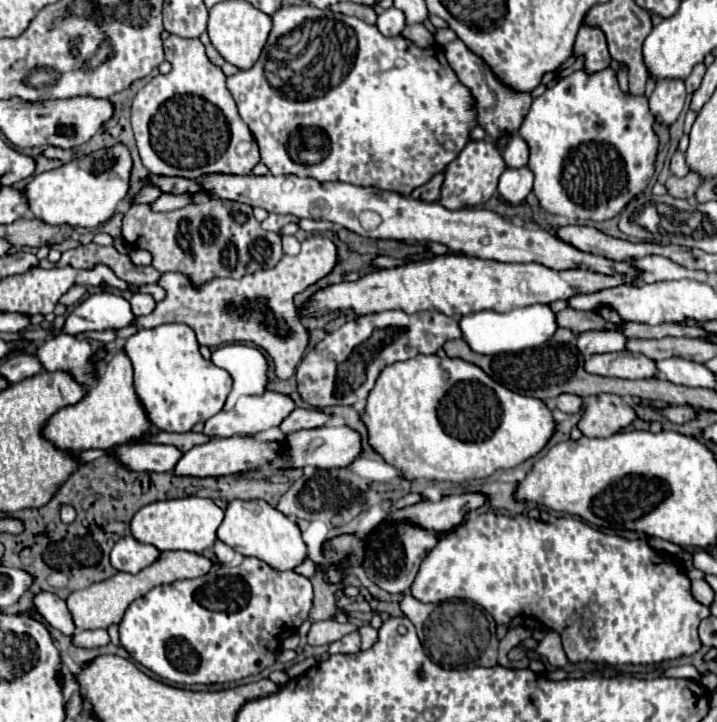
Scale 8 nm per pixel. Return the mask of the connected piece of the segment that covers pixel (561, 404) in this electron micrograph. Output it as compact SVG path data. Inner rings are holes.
M560 394L556 398L556 408L560 412L566 412L566 414L572 414L572 412L578 412L582 406L582 398L580 396L574 396L574 394Z

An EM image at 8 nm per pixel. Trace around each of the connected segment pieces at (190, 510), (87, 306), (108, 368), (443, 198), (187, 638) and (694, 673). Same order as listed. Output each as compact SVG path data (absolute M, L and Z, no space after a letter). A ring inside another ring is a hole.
M188 496L180 500L162 500L140 508L132 522L130 530L132 536L142 544L152 544L158 550L188 550L188 552L202 552L216 542L216 528L224 520L224 512L210 500Z
M98 292L78 304L66 318L64 332L80 334L92 330L118 330L130 326L136 316L130 310L128 300L118 294Z
M120 350L110 358L110 362L104 364L98 380L88 388L86 396L80 402L64 406L48 418L48 422L42 428L42 436L56 448L66 452L80 452L92 448L108 450L114 444L124 444L130 442L130 438L144 436L148 428L150 420L134 392L130 358L124 350Z
M488 140L468 142L464 150L458 154L458 158L452 160L448 168L444 170L444 182L440 188L440 204L450 210L456 210L462 206L484 204L494 194L498 186L498 178L504 170L506 170L506 164L494 142L488 142Z
M244 558L236 568L214 564L206 576L178 580L156 586L138 598L124 612L118 624L120 644L144 668L160 678L182 684L222 684L262 672L276 660L276 650L284 638L296 632L312 608L312 584L308 578L290 572L278 572L258 558Z
M674 666L674 668L666 668L664 676L668 678L688 678L688 680L700 680L700 674L694 666Z

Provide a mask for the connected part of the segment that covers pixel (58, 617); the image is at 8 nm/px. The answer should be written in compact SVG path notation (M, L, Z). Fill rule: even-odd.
M40 592L34 600L38 612L42 618L56 630L60 630L66 636L72 636L76 626L72 622L72 614L68 614L68 606L64 600L60 600L56 594L50 592Z

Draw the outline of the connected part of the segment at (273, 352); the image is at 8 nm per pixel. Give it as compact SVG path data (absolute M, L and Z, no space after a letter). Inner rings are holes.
M310 236L302 242L298 256L284 256L274 268L246 274L240 280L216 278L202 288L194 288L184 274L164 272L160 286L166 290L166 298L156 304L156 312L164 316L146 316L134 322L136 328L156 328L160 324L182 322L190 326L200 344L218 348L232 342L250 342L262 348L274 362L276 376L286 380L294 376L298 362L308 344L308 332L298 320L294 310L294 294L306 290L310 284L326 276L336 264L336 248L326 236ZM268 308L268 316L266 316ZM258 310L264 314L258 314ZM244 316L244 322L240 322Z

